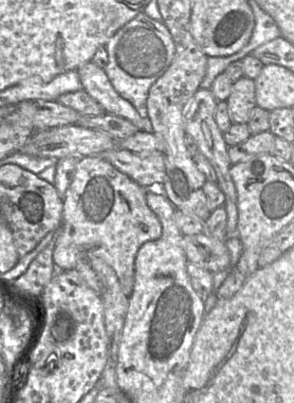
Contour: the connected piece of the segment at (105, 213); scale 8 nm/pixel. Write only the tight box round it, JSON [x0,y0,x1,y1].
[53,155,162,297]

